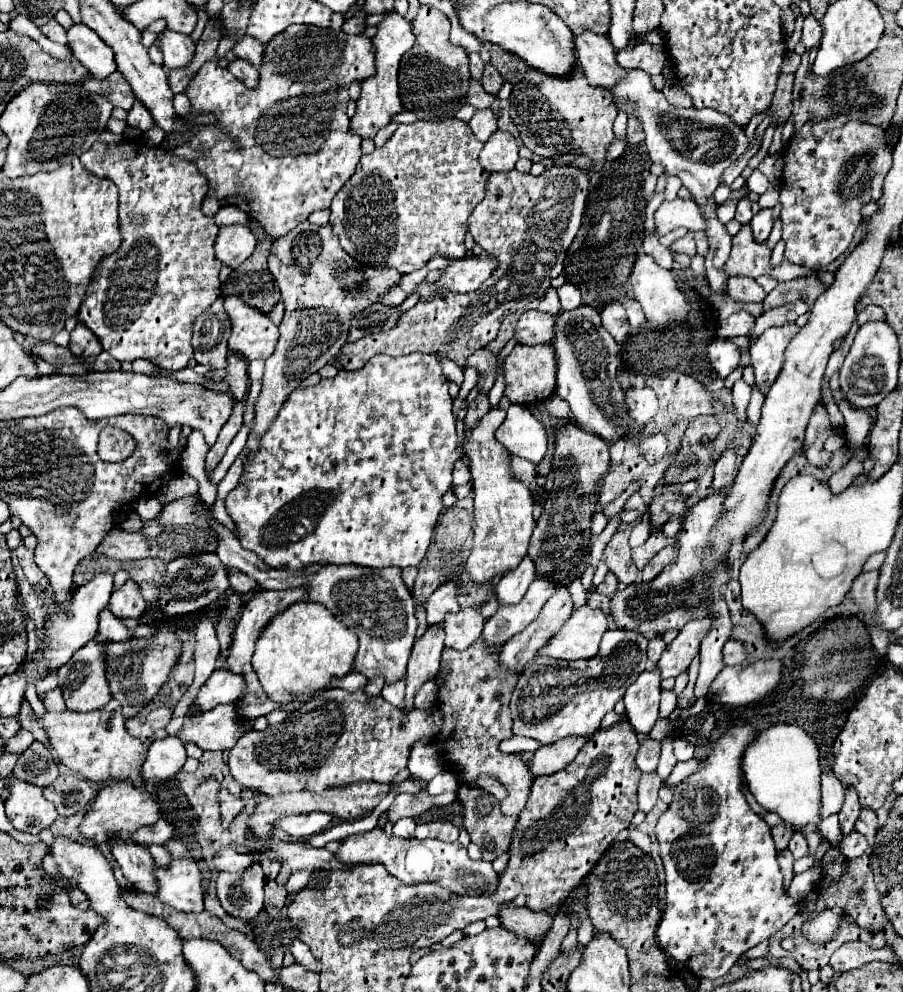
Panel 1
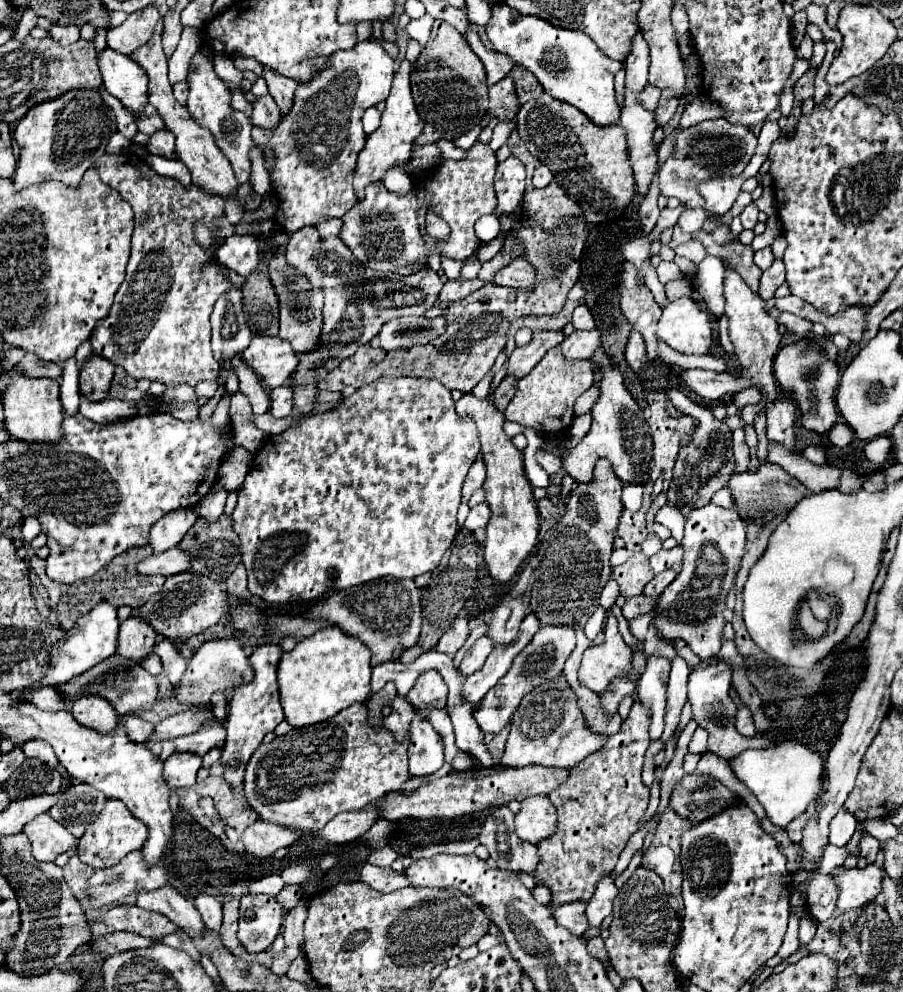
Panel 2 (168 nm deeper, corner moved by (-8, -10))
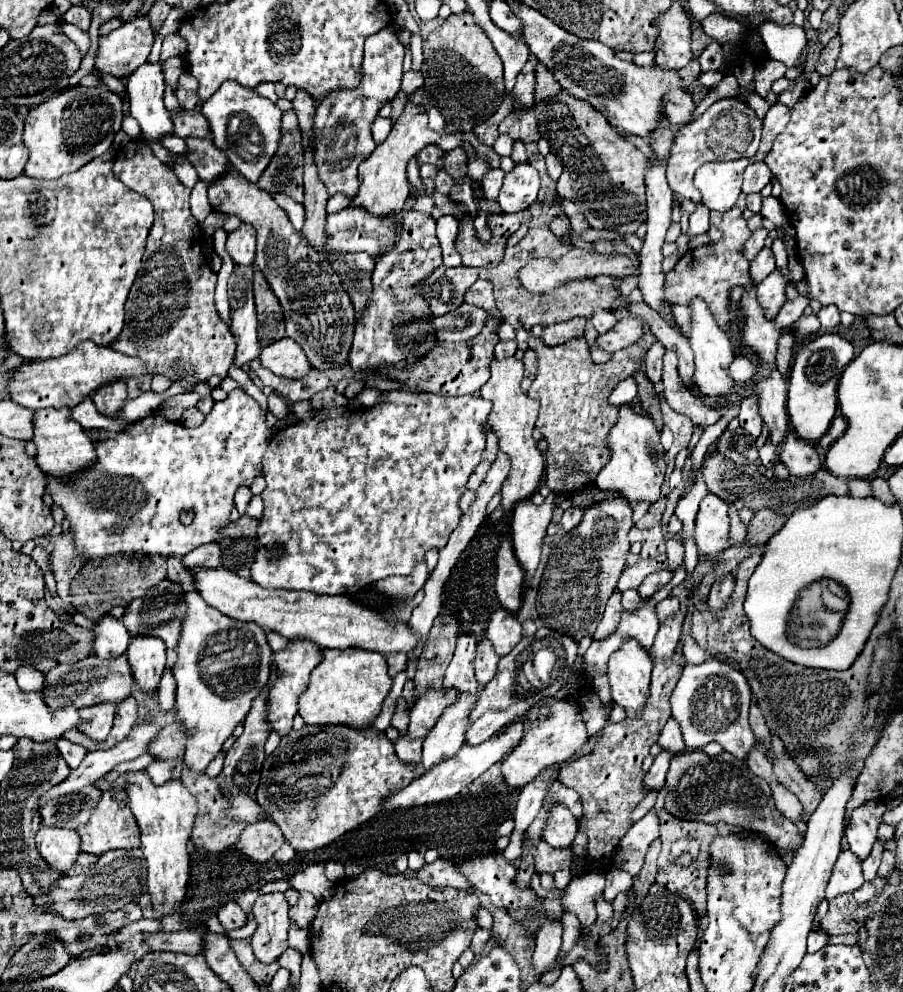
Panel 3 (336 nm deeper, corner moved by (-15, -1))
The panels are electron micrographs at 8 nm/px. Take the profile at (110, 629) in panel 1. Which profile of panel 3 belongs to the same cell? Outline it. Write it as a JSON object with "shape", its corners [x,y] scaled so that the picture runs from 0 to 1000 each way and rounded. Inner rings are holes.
{"shape":[[[184,673],[175,692],[175,708],[182,718],[193,714],[193,700],[195,700],[195,690],[190,683],[190,673]]]}

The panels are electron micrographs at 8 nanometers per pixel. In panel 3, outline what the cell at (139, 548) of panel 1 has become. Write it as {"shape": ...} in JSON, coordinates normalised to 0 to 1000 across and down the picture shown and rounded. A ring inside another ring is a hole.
{"shape":[[[239,548],[219,550],[217,554],[210,554],[202,560],[204,573],[241,573],[244,571],[244,552]]]}

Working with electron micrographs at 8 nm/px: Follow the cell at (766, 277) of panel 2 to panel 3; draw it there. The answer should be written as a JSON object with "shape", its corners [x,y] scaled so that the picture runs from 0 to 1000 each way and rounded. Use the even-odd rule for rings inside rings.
{"shape":[[[857,272],[848,282],[839,286],[839,302],[850,321],[857,321],[866,310],[866,306],[870,304],[868,290],[870,290],[870,280],[864,272]]]}

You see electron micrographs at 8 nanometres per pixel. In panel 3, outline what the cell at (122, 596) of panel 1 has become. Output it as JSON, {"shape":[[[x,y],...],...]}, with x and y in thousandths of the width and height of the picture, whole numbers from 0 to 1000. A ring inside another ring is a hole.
{"shape":[[[146,641],[140,655],[146,679],[159,698],[175,694],[177,681],[184,673],[184,651],[173,641]]]}

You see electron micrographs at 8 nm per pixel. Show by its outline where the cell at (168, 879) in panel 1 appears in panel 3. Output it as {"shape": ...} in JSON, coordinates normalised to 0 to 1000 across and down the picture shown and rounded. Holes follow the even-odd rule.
{"shape":[[[250,909],[241,915],[241,927],[248,933],[248,938],[266,935],[272,931],[272,919],[261,909]]]}

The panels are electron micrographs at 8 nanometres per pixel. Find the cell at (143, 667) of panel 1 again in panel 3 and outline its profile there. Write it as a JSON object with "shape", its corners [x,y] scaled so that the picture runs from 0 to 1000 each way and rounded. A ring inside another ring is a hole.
{"shape":[[[137,659],[133,663],[120,663],[120,665],[97,661],[82,669],[69,669],[69,671],[64,669],[55,677],[51,677],[47,702],[49,702],[51,710],[58,714],[71,714],[71,712],[93,714],[93,712],[104,712],[109,708],[131,710],[146,700],[148,690],[151,690],[151,685],[146,683],[146,677],[144,677],[144,671],[142,671],[142,665]]]}

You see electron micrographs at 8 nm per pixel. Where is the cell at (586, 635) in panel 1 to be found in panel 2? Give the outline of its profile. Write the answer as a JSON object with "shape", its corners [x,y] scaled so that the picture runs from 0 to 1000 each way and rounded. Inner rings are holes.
{"shape":[[[674,620],[670,628],[670,646],[666,650],[654,650],[646,658],[641,686],[661,701],[674,697],[677,686],[683,682],[697,682],[703,686],[708,680],[699,670],[699,662],[701,654],[683,636],[683,624]]]}

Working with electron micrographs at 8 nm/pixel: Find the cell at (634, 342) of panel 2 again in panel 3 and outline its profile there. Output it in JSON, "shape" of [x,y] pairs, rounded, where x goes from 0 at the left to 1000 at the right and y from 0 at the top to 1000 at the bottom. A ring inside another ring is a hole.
{"shape":[[[726,343],[722,349],[718,349],[713,357],[713,369],[715,369],[715,379],[722,385],[729,385],[733,379],[733,359],[735,359],[735,349]]]}

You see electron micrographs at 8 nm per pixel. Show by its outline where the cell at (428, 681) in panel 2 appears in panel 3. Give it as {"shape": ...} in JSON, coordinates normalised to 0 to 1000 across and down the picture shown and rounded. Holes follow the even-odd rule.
{"shape":[[[487,694],[487,696],[472,696],[461,710],[454,716],[454,732],[452,732],[452,742],[454,744],[470,744],[476,734],[483,730],[487,724],[489,716],[498,712],[505,706],[507,698]]]}

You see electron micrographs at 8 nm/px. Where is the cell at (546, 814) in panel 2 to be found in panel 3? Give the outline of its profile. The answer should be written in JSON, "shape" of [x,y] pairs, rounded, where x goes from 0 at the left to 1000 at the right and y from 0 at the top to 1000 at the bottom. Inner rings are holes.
{"shape":[[[625,810],[611,813],[607,833],[602,833],[602,849],[614,855],[631,855],[638,843],[638,825]]]}

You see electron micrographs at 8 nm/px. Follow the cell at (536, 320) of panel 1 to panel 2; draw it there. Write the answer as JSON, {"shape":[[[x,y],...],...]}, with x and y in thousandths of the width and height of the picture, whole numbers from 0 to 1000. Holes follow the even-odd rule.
{"shape":[[[637,334],[635,338],[626,340],[619,348],[628,362],[654,362],[657,356],[666,350],[668,340],[666,334]]]}

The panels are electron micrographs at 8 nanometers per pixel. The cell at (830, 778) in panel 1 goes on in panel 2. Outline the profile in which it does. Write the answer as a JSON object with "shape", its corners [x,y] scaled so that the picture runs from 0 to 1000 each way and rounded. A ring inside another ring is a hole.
{"shape":[[[931,816],[931,818],[922,824],[922,828],[920,828],[920,832],[918,832],[918,836],[920,836],[920,840],[918,840],[920,852],[936,854],[936,852],[942,848],[945,840],[947,840],[947,834],[949,834],[949,826],[947,826],[945,822],[940,822],[936,816]]]}

